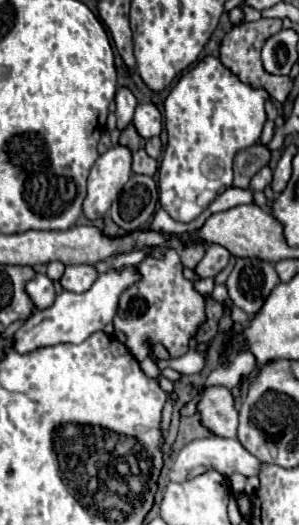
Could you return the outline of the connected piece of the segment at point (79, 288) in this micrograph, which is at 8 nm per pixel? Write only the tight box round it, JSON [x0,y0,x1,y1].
[61,264,99,292]

